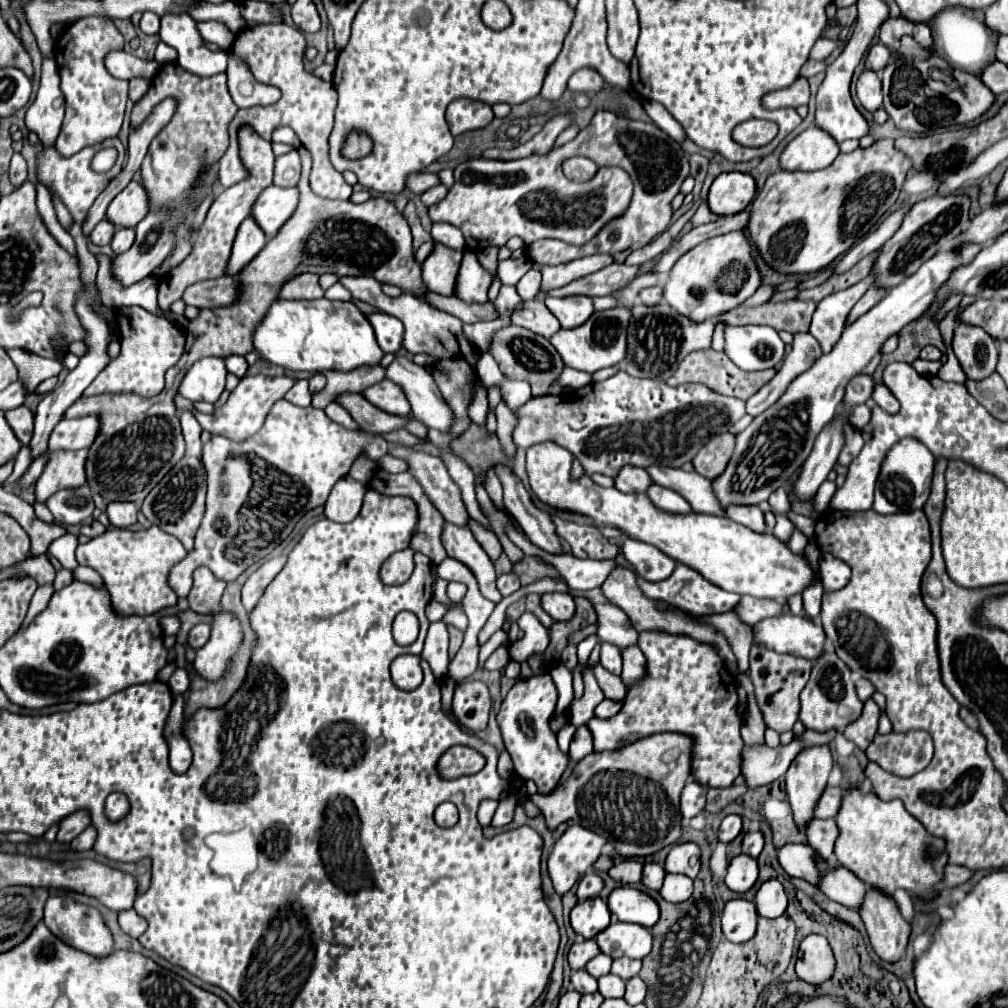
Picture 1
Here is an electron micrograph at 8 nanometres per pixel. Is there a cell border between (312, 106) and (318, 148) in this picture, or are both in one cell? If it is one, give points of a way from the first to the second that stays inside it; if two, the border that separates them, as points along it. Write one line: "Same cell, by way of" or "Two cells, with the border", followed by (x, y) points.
Same cell, by way of (318, 126)

